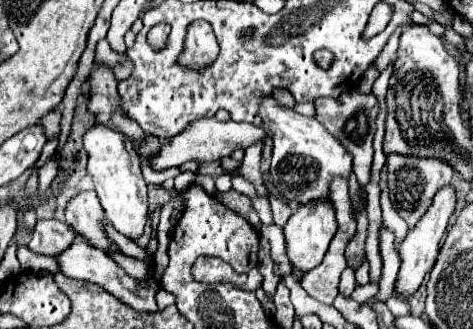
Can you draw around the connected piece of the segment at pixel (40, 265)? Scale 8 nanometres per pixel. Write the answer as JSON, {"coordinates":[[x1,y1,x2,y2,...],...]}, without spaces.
{"coordinates":[[18,246,16,256,20,260,20,272,32,272,38,274,40,270,48,270,50,274,58,272,58,264,54,264,52,256,42,256,42,254,34,254,32,250,28,250,26,246]]}

